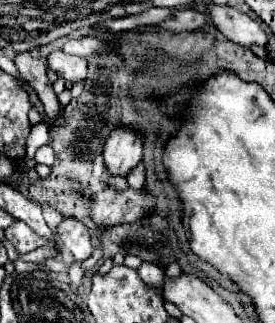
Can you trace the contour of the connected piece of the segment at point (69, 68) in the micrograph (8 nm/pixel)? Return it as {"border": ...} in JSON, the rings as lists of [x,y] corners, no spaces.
{"border":[[[53,52],[47,58],[47,66],[57,72],[59,78],[67,82],[79,82],[87,76],[87,58],[83,56],[71,56],[65,52]]]}

